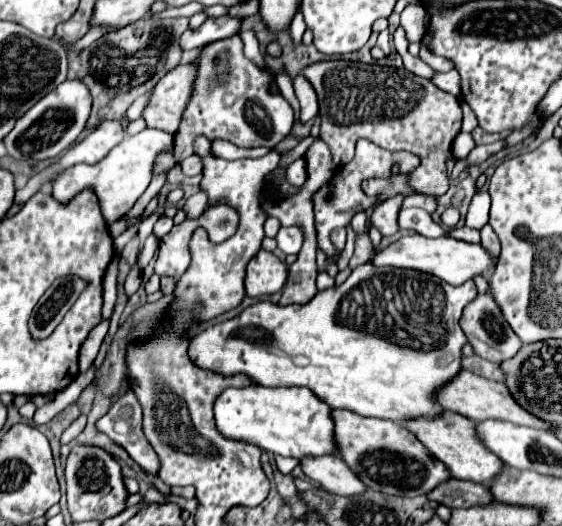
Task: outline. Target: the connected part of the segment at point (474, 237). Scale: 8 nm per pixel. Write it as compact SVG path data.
M468 227L458 229L458 231L448 229L448 237L456 237L456 239L466 241L466 243L480 243L480 231L476 231L476 229L468 229Z

